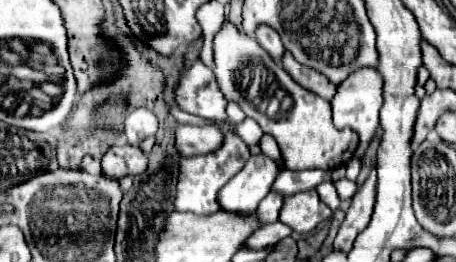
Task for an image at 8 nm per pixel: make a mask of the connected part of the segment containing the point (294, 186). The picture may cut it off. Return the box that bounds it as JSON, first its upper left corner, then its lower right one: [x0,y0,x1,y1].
[274,169,330,195]

